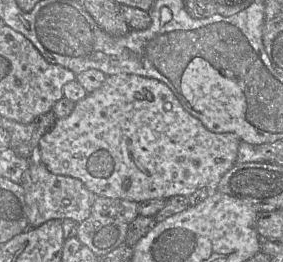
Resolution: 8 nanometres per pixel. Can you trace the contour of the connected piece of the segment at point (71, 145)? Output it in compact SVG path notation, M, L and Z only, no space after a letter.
M121 73L107 76L96 90L75 103L73 111L66 117L56 119L52 128L40 139L37 160L55 175L66 175L79 179L96 196L143 202L150 199L168 199L175 195L189 196L200 187L216 185L220 178L235 164L241 138L235 133L216 133L208 130L196 117L188 113L172 90L163 82L136 74Z

